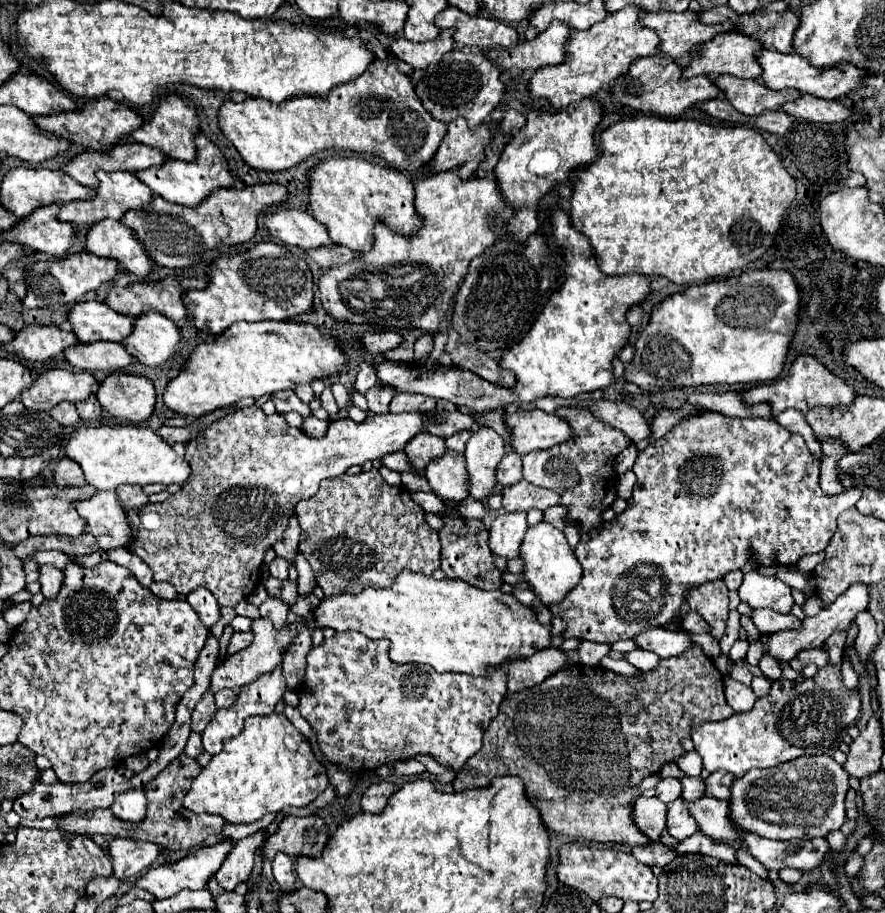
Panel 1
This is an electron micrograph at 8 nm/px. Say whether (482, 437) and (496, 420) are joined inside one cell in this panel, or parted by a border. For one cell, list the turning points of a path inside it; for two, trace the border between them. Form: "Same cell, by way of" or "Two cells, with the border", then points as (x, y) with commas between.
Two cells, with the border (478, 425), (488, 426), (490, 427), (490, 429), (493, 429), (495, 432), (497, 432), (499, 436), (502, 436), (504, 438), (507, 450)

